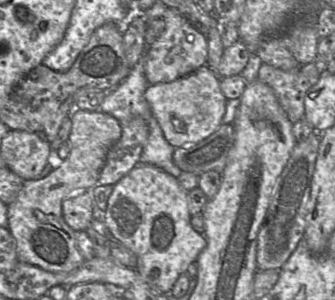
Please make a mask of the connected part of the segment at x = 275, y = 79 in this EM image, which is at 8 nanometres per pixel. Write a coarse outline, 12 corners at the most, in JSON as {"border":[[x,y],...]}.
{"border":[[315,62],[290,71],[262,63],[292,124],[305,118],[305,95],[319,77]]}

